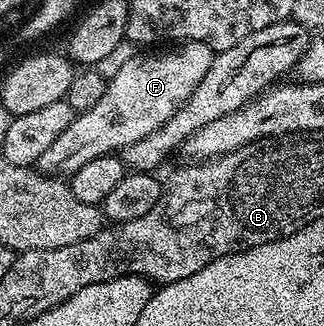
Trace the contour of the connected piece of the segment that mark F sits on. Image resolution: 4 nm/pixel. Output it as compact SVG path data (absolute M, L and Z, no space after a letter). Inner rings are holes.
M194 40L182 43L178 48L181 48L178 52L165 52L162 56L145 56L142 60L134 58L127 61L114 77L107 80L103 98L99 98L91 110L74 115L71 126L67 126L67 130L63 130L63 134L59 134L59 138L55 138L55 142L43 150L36 167L42 173L68 178L75 170L79 170L79 166L91 162L91 158L120 153L127 145L139 142L139 138L151 134L156 128L162 128L173 117L175 110L185 103L195 86L203 82L203 74L207 74L215 55L213 49Z

